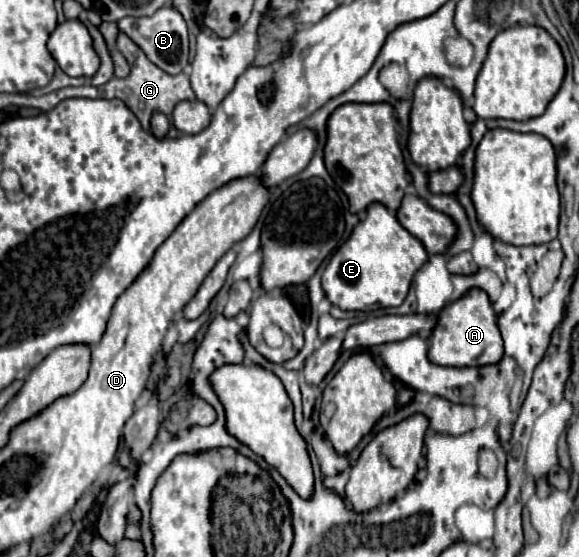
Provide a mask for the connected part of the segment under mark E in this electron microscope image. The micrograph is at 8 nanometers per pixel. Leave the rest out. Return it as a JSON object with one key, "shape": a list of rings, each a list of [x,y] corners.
{"shape":[[[371,204],[367,208],[367,214],[363,216],[363,220],[355,226],[353,234],[349,236],[349,240],[331,256],[325,272],[323,272],[323,292],[327,296],[327,300],[333,306],[339,306],[341,310],[361,310],[361,312],[369,312],[375,308],[389,308],[389,306],[401,306],[411,280],[415,276],[415,272],[429,260],[427,250],[423,248],[423,244],[411,236],[397,220],[397,216],[387,210],[383,204]]]}

